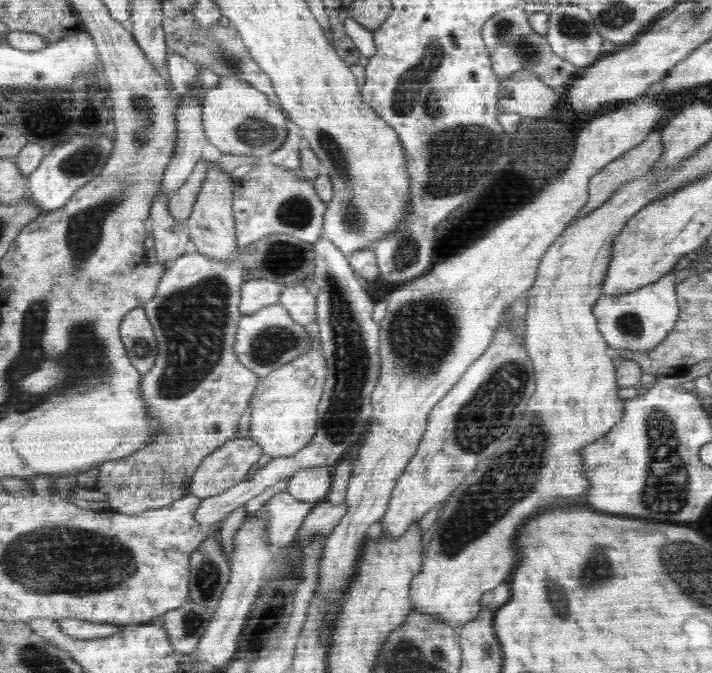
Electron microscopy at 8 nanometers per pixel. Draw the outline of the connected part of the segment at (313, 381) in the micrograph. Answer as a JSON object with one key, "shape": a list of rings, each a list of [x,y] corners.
{"shape":[[[320,340],[312,341],[312,350],[262,377],[250,402],[249,435],[260,444],[262,454],[271,458],[292,456],[313,440],[317,432],[317,410],[328,380],[328,363]]]}

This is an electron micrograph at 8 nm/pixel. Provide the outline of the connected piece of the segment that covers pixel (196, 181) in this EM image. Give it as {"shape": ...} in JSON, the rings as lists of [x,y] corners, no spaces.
{"shape":[[[202,160],[194,168],[192,176],[182,185],[182,188],[169,196],[168,211],[174,215],[176,221],[186,224],[198,199],[202,183],[206,179],[206,173],[208,173],[208,164]]]}

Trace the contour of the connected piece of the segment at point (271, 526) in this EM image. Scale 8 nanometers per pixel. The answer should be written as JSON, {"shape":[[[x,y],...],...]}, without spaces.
{"shape":[[[280,492],[272,496],[254,515],[266,519],[266,538],[270,546],[286,547],[295,541],[305,518],[315,505],[315,502],[299,501],[288,492]]]}

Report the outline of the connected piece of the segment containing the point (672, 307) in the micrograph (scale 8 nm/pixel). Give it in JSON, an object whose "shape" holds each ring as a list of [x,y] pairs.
{"shape":[[[666,274],[656,282],[629,293],[612,296],[603,294],[594,305],[593,313],[610,348],[633,352],[653,350],[669,336],[680,318],[672,274]]]}

